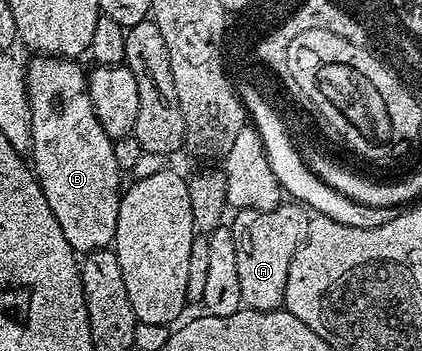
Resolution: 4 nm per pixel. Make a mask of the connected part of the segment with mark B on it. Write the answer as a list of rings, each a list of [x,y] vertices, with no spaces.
[[[37,54],[25,68],[25,89],[29,95],[31,110],[31,167],[59,230],[63,230],[74,252],[84,254],[110,247],[119,222],[119,206],[123,195],[121,176],[123,169],[115,162],[114,140],[99,126],[91,98],[87,91],[87,72],[81,69],[76,59]]]

